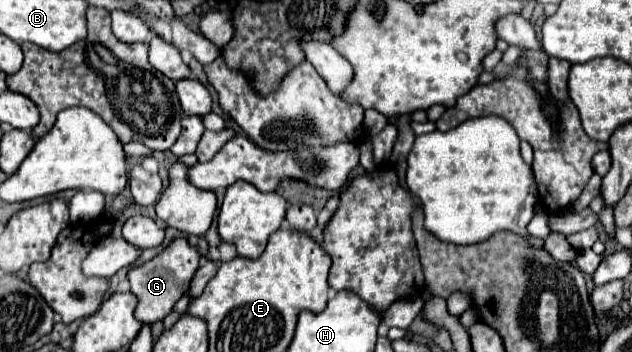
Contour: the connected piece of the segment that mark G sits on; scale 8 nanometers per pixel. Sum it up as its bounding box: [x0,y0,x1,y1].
[128,238,200,324]

